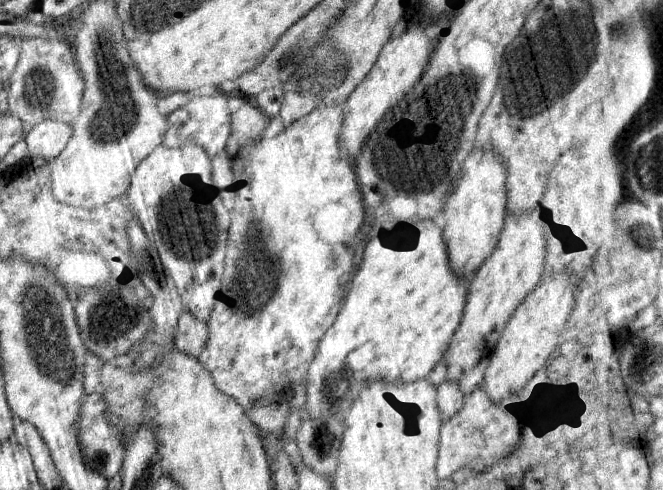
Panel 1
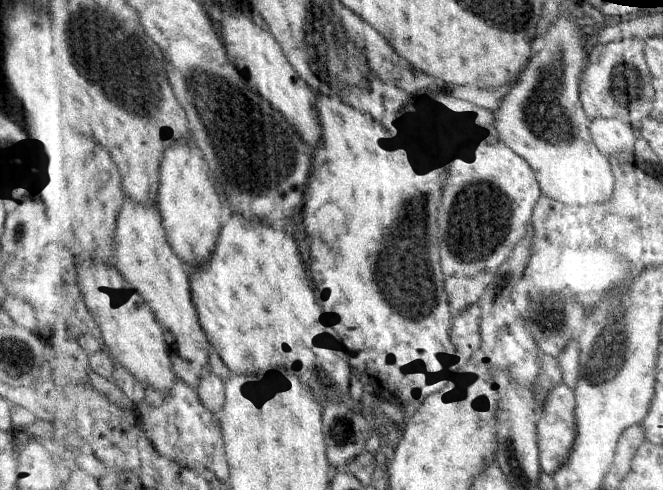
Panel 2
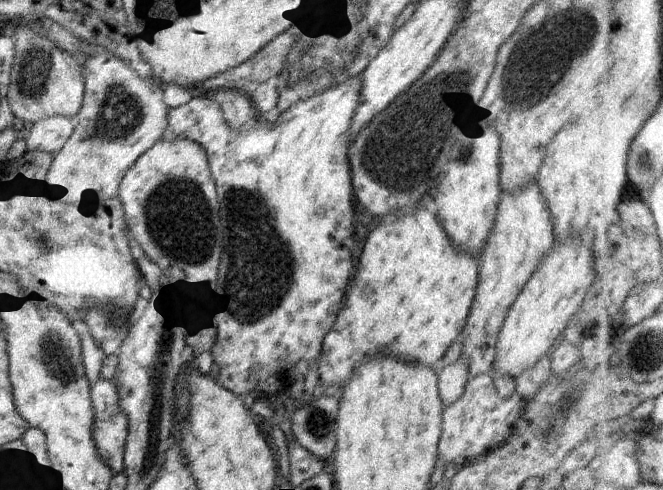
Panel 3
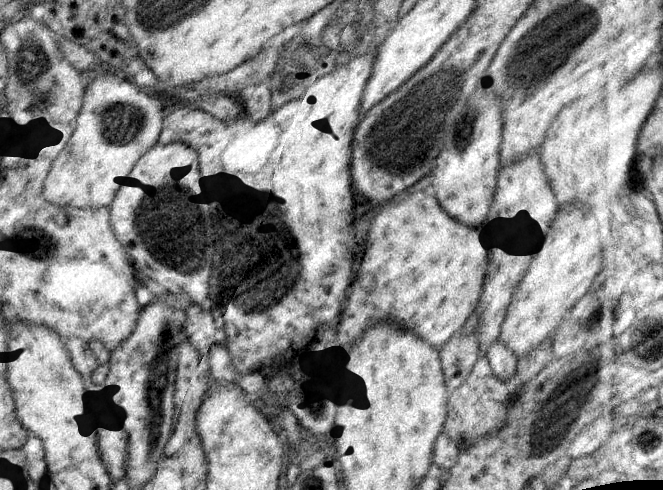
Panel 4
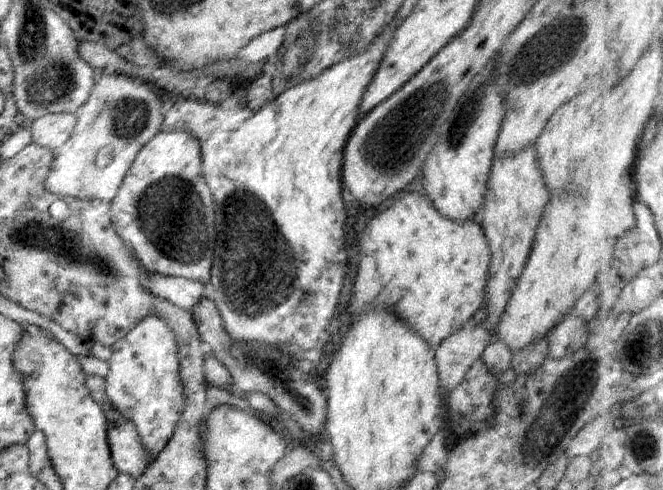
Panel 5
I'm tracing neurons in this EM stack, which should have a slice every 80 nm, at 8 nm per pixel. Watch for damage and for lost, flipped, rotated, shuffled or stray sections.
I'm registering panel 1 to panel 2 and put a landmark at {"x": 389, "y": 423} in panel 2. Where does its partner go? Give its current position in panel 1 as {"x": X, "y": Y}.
{"x": 273, "y": 423}

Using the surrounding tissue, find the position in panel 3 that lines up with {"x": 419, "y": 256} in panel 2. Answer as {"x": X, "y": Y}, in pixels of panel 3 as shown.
{"x": 243, "y": 256}

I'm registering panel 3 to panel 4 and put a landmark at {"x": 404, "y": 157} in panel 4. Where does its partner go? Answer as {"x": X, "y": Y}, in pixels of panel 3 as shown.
{"x": 400, "y": 165}

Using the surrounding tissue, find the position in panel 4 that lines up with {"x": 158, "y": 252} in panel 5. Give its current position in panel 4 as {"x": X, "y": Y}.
{"x": 154, "y": 260}

